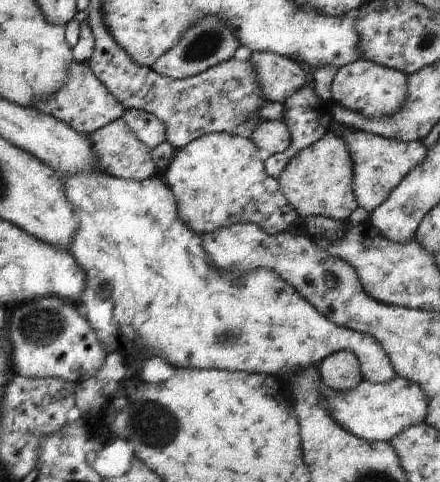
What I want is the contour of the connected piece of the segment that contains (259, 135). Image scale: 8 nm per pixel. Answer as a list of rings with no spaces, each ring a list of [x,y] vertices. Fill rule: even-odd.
[[[268,120],[257,125],[250,141],[255,148],[275,154],[287,150],[290,140],[287,125],[283,121]]]

